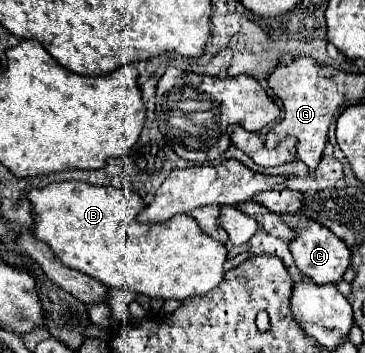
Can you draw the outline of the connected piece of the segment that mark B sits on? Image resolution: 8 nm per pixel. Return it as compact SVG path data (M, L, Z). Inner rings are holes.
M67 181L53 183L43 189L31 189L27 199L33 205L33 213L37 221L33 225L33 235L47 243L55 255L71 269L77 269L105 287L125 289L143 293L151 299L177 299L185 301L195 295L209 293L215 289L225 275L225 259L227 249L221 241L215 241L201 233L195 219L189 215L175 215L159 225L143 225L135 217L145 209L143 199L137 193L127 193L115 187L95 187L83 181Z

